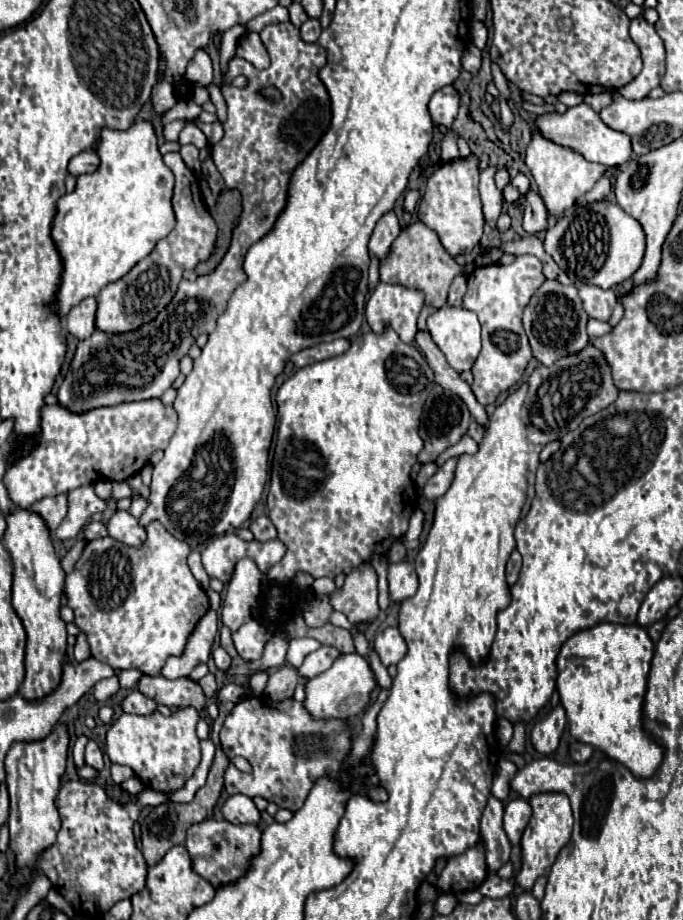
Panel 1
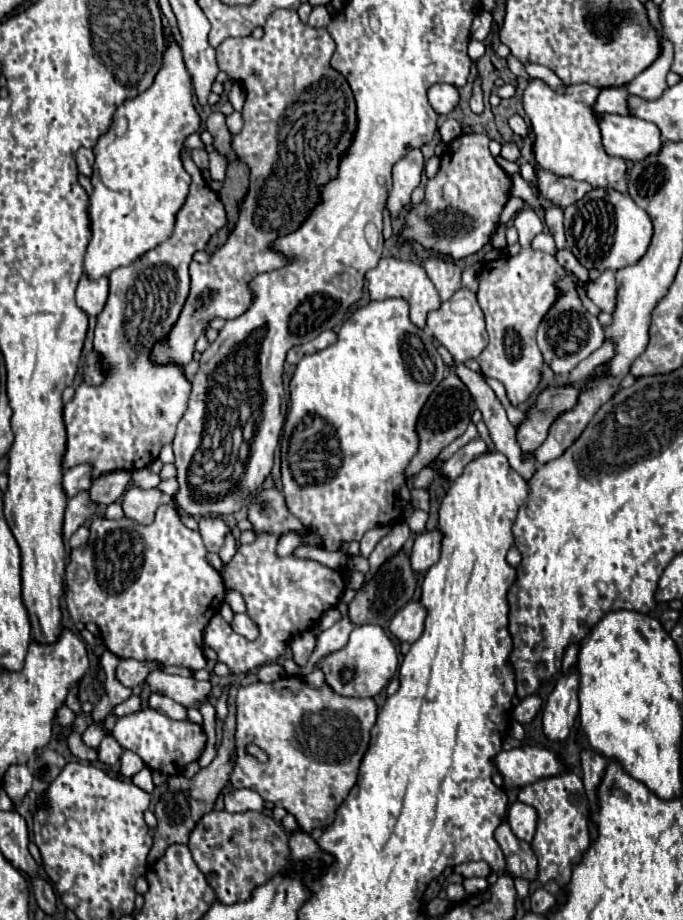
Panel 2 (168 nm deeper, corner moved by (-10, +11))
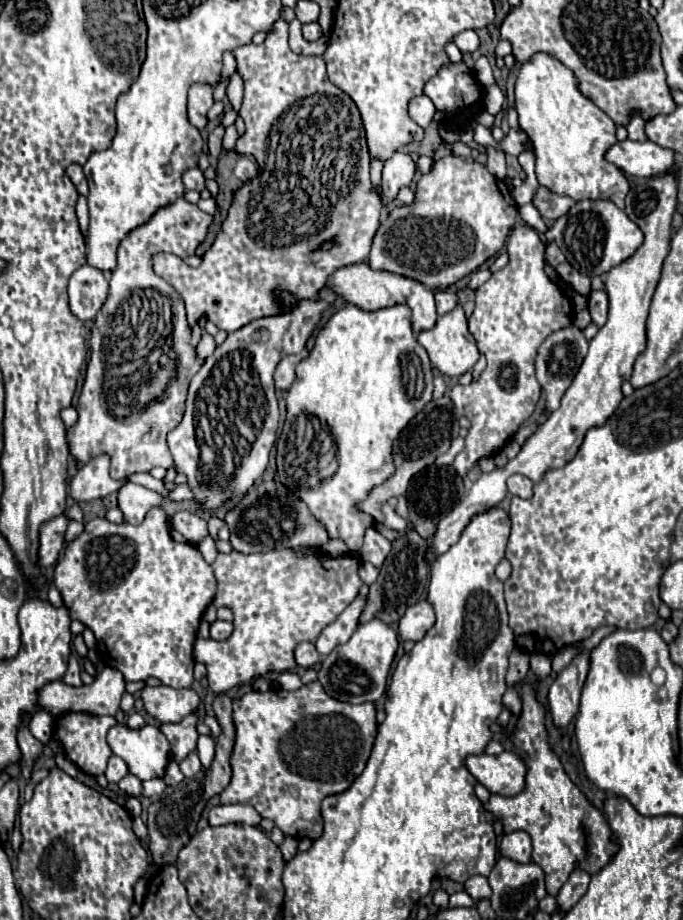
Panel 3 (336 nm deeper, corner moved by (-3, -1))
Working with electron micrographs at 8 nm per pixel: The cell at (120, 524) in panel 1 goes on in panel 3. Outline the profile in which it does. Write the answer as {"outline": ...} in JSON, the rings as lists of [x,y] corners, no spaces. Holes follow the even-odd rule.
{"outline":[[[125,482],[119,490],[119,508],[123,512],[123,518],[127,524],[141,524],[145,520],[145,514],[163,504],[163,496],[133,482]]]}

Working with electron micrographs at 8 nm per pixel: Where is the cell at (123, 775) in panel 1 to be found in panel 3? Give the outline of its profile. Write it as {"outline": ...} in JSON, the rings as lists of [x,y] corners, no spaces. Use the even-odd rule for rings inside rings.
{"outline":[[[129,772],[127,776],[123,776],[123,778],[117,782],[117,786],[119,786],[123,792],[127,792],[129,796],[141,796],[141,780],[139,780],[137,776],[133,776],[131,772]]]}

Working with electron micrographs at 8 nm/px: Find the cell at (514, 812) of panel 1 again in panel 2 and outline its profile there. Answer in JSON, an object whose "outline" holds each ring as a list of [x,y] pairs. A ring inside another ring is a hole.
{"outline":[[[514,802],[508,810],[506,820],[518,840],[532,842],[534,832],[536,832],[536,810],[532,806],[522,804],[522,802]]]}

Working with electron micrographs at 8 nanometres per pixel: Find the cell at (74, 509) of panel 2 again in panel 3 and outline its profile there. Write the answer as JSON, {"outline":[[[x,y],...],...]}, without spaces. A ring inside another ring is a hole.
{"outline":[[[65,514],[43,524],[39,534],[39,564],[41,566],[51,566],[57,562],[59,552],[65,546],[67,524],[69,524],[69,518]]]}

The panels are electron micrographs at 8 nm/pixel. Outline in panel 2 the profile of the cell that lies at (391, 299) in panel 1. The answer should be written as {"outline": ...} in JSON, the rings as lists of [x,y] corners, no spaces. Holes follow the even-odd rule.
{"outline":[[[380,258],[378,266],[366,272],[366,282],[368,282],[368,292],[370,300],[386,300],[386,298],[404,298],[410,304],[410,320],[418,326],[426,326],[426,314],[432,310],[440,308],[440,296],[430,282],[426,270],[410,260],[398,260],[398,258]]]}

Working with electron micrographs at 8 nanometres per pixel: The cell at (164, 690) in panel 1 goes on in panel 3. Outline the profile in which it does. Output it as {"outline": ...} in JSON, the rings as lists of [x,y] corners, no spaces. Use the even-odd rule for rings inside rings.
{"outline":[[[145,686],[141,692],[145,710],[157,722],[179,722],[181,718],[193,714],[199,708],[199,696],[191,688],[175,690],[169,686]]]}

